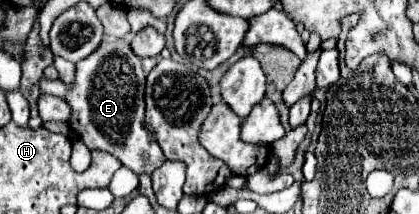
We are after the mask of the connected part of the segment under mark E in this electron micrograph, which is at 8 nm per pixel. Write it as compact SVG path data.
M113 39L113 41L101 41L101 45L83 61L75 65L75 81L73 85L65 85L63 81L49 81L41 79L41 91L51 93L55 97L61 97L71 107L69 127L71 131L89 147L89 149L101 149L115 155L125 167L129 167L135 175L147 173L151 175L157 167L165 163L165 155L153 135L149 135L145 127L145 77L147 73L141 67L141 57L137 57L125 39Z

